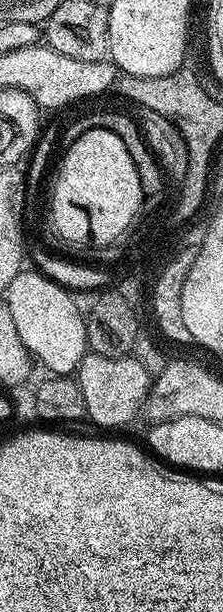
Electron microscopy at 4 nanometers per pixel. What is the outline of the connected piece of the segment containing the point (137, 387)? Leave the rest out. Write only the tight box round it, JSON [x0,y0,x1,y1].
[75,353,151,427]

